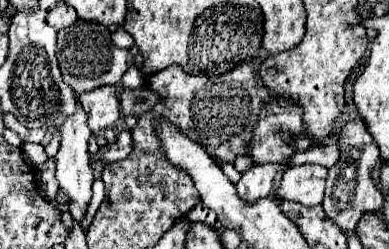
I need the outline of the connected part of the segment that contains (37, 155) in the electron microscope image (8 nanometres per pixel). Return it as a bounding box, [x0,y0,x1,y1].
[20,143,48,167]

